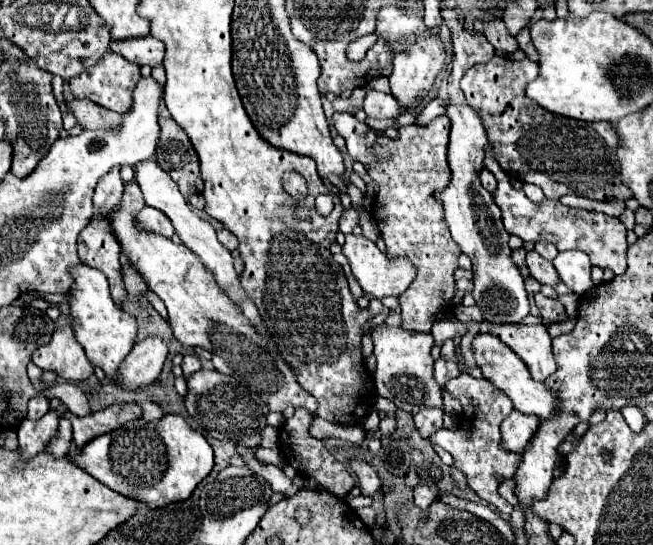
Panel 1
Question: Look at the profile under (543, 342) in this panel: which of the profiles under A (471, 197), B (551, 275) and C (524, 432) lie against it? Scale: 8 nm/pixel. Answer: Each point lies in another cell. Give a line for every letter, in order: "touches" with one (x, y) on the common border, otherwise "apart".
A: touches (511, 322)
B: apart
C: apart

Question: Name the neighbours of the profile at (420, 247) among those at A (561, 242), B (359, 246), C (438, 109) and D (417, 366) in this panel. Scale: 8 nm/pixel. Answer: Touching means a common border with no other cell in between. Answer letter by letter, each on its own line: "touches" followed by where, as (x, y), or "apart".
A: apart
B: touches (409, 263)
C: touches (431, 122)
D: touches (414, 330)

